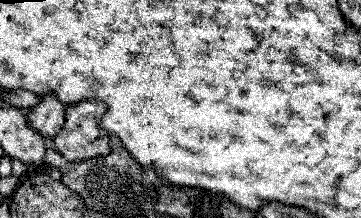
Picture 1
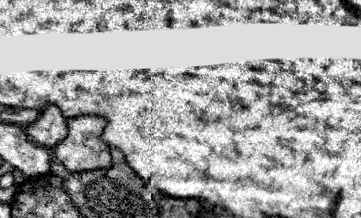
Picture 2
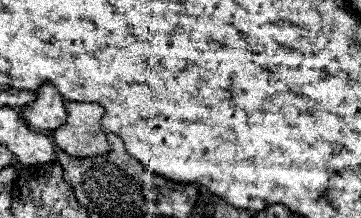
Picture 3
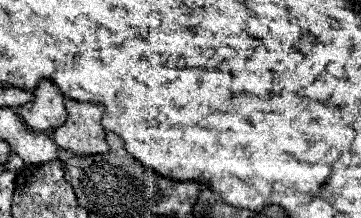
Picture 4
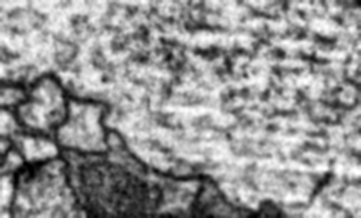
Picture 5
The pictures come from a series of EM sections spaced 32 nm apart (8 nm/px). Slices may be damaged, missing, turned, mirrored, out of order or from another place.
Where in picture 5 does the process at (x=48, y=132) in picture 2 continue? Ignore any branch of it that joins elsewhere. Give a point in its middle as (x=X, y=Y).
(x=46, y=106)

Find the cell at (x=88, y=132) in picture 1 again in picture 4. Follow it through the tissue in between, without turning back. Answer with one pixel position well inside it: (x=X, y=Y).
(x=82, y=135)

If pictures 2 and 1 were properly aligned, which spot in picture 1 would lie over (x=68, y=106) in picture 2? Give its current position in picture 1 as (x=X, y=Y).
(x=67, y=90)

